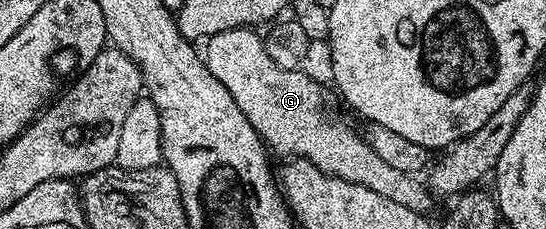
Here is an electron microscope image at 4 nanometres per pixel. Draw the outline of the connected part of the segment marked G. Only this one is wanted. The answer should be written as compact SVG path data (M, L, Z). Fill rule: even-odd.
M237 27L237 29L235 29L235 31L225 31L224 33L216 33L215 35L209 36L208 42L205 44L205 46L207 45L206 51L205 51L205 47L204 47L204 58L205 58L206 64L208 65L208 69L212 69L212 77L216 77L216 81L220 81L220 85L224 85L224 89L228 89L228 93L232 93L232 97L236 101L236 105L240 105L240 109L244 113L244 117L248 117L248 121L252 125L252 129L256 129L256 133L259 135L259 137L262 140L264 140L267 148L269 148L269 150L271 152L279 151L280 154L286 155L285 157L297 157L300 159L307 159L312 165L316 165L326 175L334 175L335 177L337 177L337 179L343 179L344 181L352 181L356 185L364 185L368 189L372 189L376 193L380 193L384 197L388 197L389 199L391 199L392 201L396 201L397 203L408 203L408 204L410 204L411 207L413 207L415 209L421 208L423 206L421 203L425 201L427 192L424 190L424 187L423 187L424 192L422 192L421 185L418 184L416 180L414 180L417 178L415 178L415 176L413 174L411 174L411 172L409 172L409 171L401 171L400 169L394 169L392 167L392 165L388 165L388 161L384 161L383 158L380 157L380 153L376 153L376 149L372 149L372 145L370 144L370 142L368 142L368 140L366 140L365 134L358 132L358 135L357 135L357 133L354 132L353 125L350 124L348 120L341 119L341 117L338 116L336 112L334 112L334 107L332 104L330 104L330 95L328 92L326 92L326 87L324 84L317 83L317 81L314 80L313 77L310 75L305 75L305 73L304 73L305 70L299 69L297 71L293 71L292 69L284 69L280 65L276 65L276 61L272 61L272 57L266 51L266 45L265 45L263 36L261 34L258 36L256 32L257 32L257 30L251 29L249 27Z

